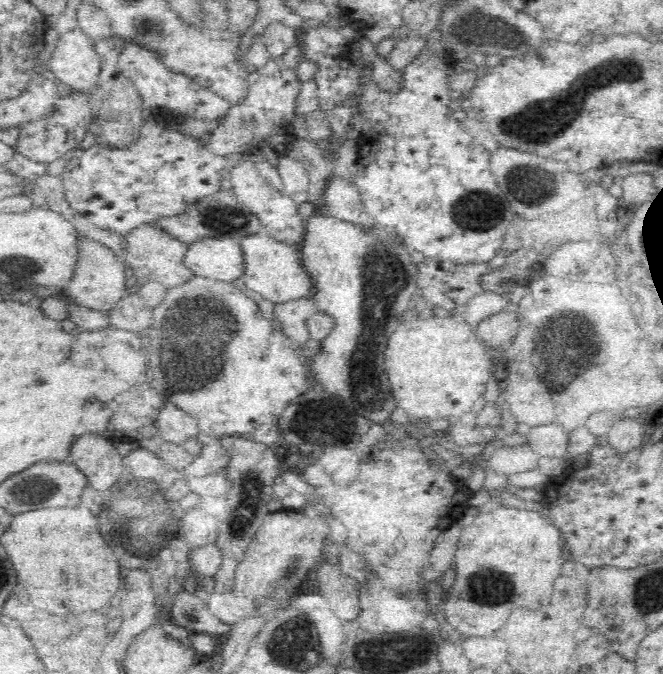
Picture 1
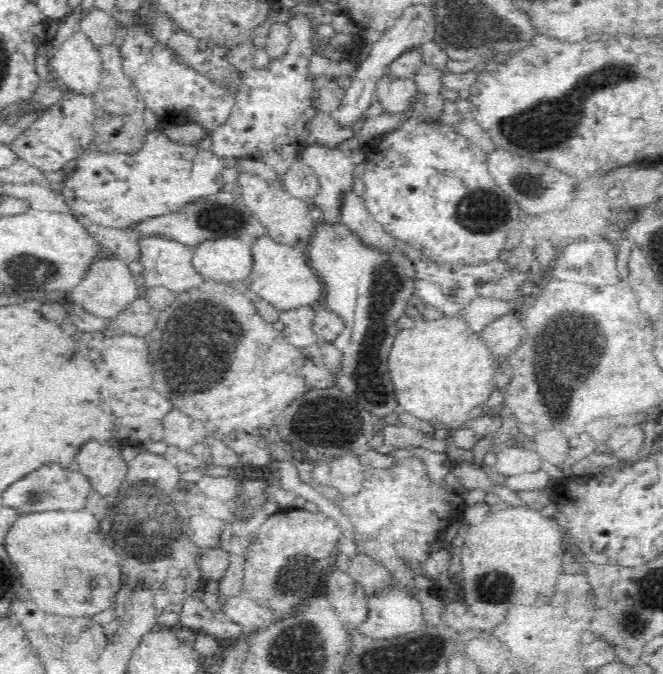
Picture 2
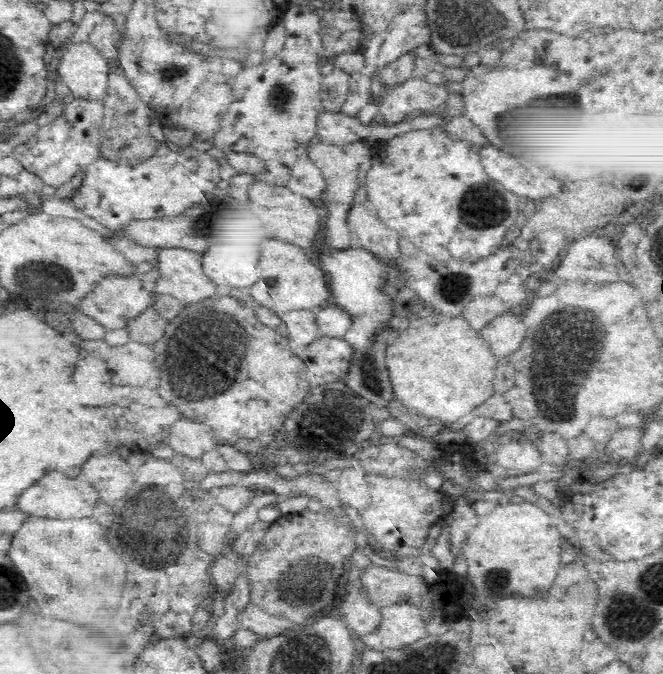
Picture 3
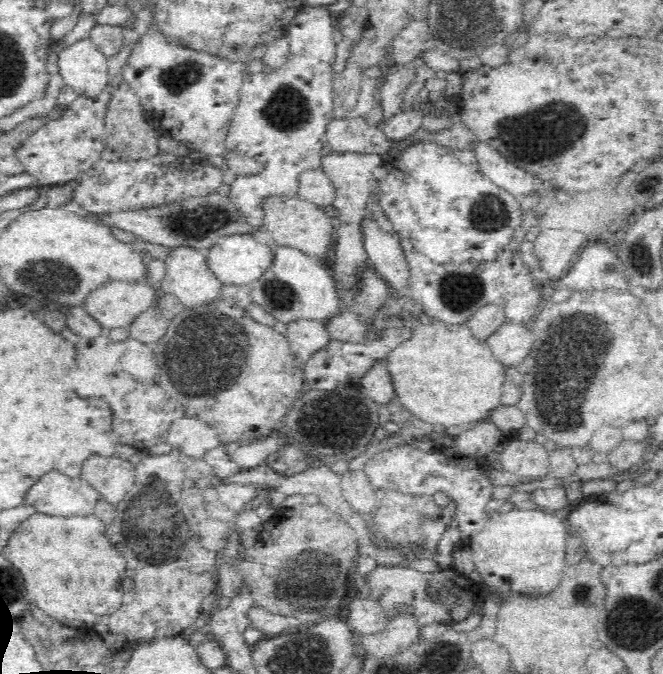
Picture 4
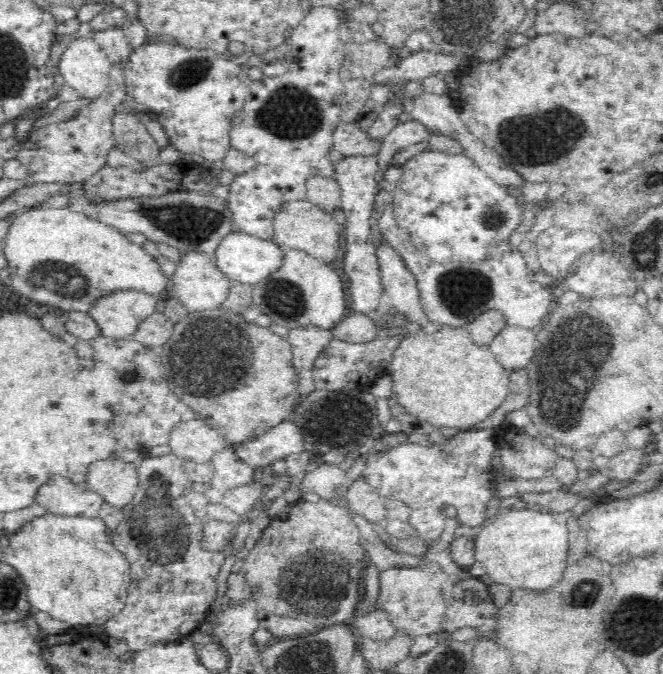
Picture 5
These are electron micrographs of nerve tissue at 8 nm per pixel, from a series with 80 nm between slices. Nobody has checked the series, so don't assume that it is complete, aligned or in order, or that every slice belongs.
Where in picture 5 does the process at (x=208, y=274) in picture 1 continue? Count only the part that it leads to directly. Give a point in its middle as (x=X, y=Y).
(x=245, y=260)

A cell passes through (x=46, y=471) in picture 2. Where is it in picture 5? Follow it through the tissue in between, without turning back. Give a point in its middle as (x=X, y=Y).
(x=58, y=495)

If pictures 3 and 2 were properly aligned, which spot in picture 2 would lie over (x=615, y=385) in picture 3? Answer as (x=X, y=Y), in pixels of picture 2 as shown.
(x=618, y=390)

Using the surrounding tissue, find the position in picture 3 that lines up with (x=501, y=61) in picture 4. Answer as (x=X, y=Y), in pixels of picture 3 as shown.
(x=498, y=56)

